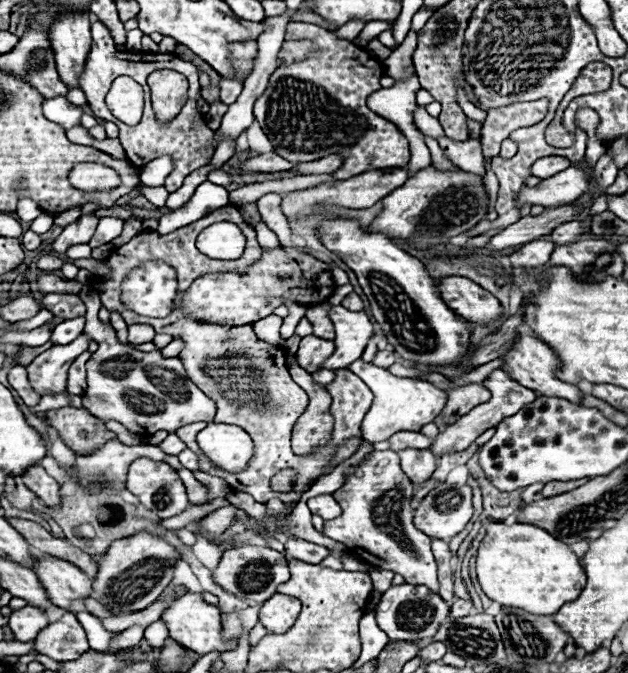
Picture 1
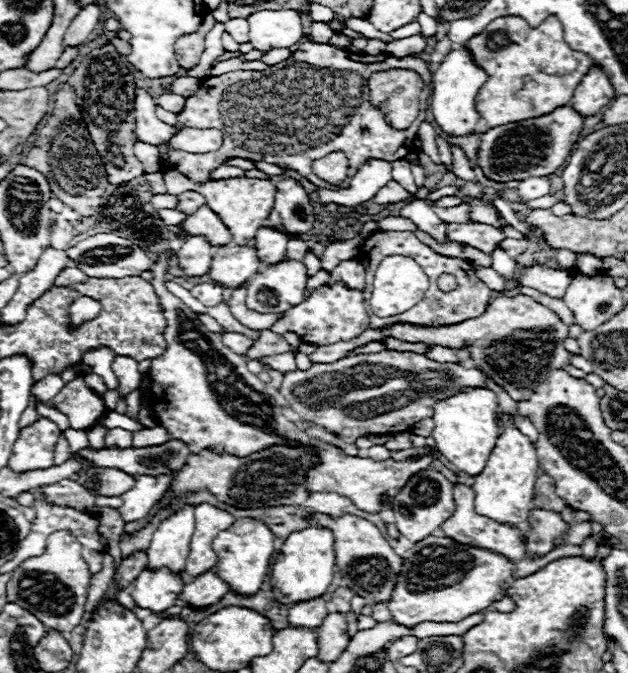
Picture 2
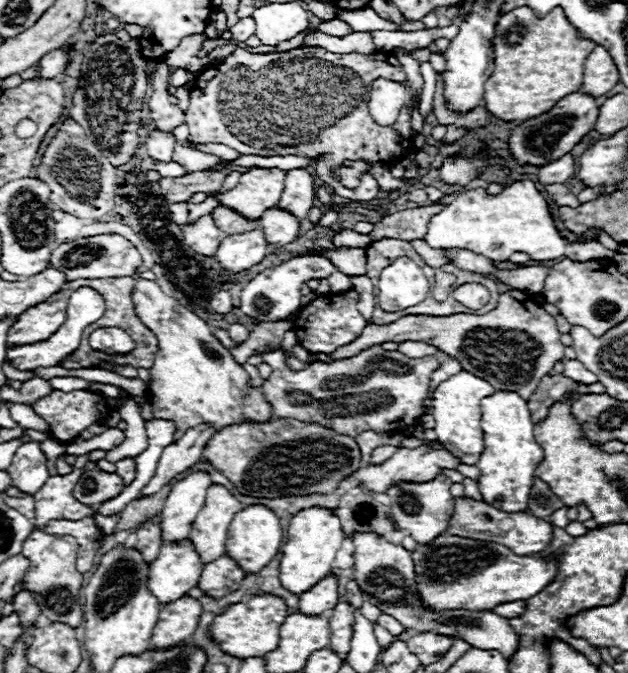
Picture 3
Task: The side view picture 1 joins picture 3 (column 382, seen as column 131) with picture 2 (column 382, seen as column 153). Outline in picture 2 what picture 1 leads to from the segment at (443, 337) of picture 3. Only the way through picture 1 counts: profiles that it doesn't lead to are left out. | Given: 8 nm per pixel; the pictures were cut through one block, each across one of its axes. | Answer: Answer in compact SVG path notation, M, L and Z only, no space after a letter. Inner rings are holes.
M498 296L490 302L482 316L464 320L450 326L412 326L408 322L396 322L386 328L368 328L360 338L348 342L336 342L316 348L310 354L312 362L336 362L346 358L352 350L366 346L370 342L380 342L384 338L396 338L402 342L424 342L440 344L446 348L468 348L470 360L482 370L484 376L492 378L500 388L504 388L514 402L528 400L536 386L544 378L566 364L570 364L570 352L564 348L564 338L568 338L568 326L558 320L558 316L546 306L534 302L530 296Z

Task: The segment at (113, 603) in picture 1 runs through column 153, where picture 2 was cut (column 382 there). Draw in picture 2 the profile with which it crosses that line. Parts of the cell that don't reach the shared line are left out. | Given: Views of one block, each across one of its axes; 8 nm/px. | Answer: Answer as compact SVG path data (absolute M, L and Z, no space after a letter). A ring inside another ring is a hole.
M316 514L314 520L324 526L330 528L334 532L336 538L336 566L338 570L344 574L346 580L352 580L352 584L348 584L358 596L374 600L374 602L388 602L392 598L396 580L400 576L402 570L402 556L398 556L394 552L394 548L386 542L386 538L382 536L382 532L368 520L358 518L358 516L350 516L344 514L340 518L330 518L324 514Z

